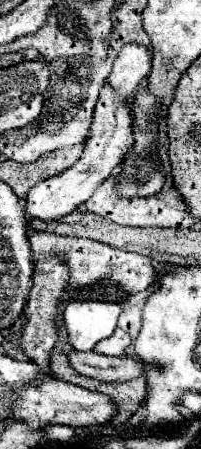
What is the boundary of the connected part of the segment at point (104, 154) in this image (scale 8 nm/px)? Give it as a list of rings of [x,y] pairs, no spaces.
[[[105,84],[99,92],[95,118],[81,158],[69,170],[31,188],[27,196],[27,216],[39,218],[43,222],[51,222],[77,210],[79,204],[91,198],[91,194],[111,174],[111,170],[123,162],[125,152],[131,148],[133,148],[133,112],[129,98],[117,98],[117,94],[113,94],[113,88]]]

